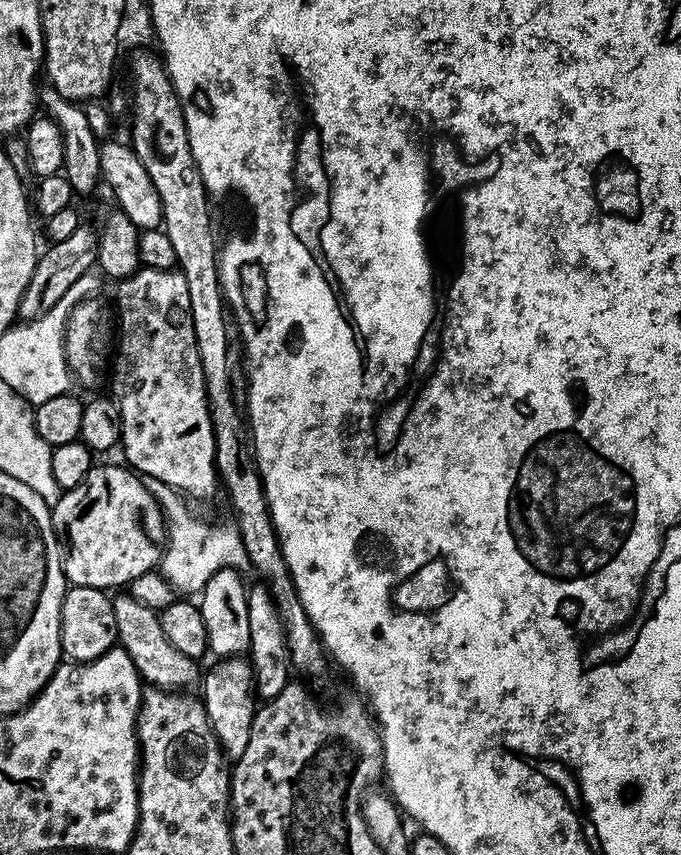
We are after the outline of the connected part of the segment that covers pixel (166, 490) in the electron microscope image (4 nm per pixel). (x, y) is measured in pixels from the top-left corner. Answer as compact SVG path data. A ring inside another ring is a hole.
M143 477L146 490L160 504L163 519L167 521L167 541L163 556L158 565L159 571L180 594L198 594L223 568L244 570L249 567L248 555L242 546L242 538L238 534L235 523L207 524L204 520L188 520L188 512L184 509L185 501L176 489L158 482L158 478Z

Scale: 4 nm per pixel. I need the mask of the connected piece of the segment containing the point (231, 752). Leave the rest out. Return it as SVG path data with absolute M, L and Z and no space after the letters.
M229 656L215 661L212 669L205 671L202 676L204 693L204 709L210 718L210 726L220 743L225 757L234 762L246 754L246 746L250 742L250 726L256 717L258 697L256 683L252 677L252 665L244 656Z

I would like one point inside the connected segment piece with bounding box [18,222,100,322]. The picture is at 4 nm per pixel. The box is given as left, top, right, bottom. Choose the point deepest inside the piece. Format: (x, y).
(56, 269)

